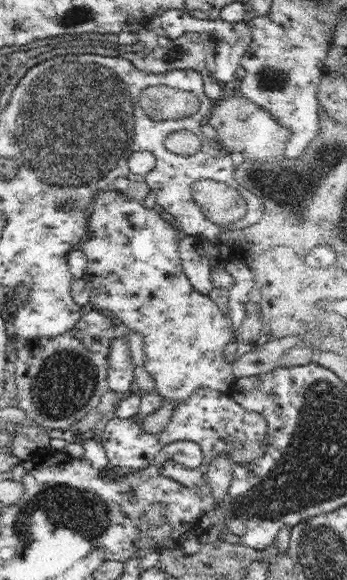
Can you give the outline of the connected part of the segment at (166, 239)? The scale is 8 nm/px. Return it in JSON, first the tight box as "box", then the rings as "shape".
{"box":[81,190,236,434],"shape":[[[110,190],[101,192],[90,205],[93,207],[93,212],[90,215],[88,221],[88,229],[86,238],[81,242],[81,249],[89,260],[85,276],[89,279],[92,289],[90,293],[89,302],[93,303],[95,310],[109,309],[113,311],[115,315],[130,329],[130,333],[139,332],[143,336],[144,342],[144,368],[149,372],[153,379],[155,379],[155,389],[161,398],[165,399],[165,403],[161,403],[160,411],[155,411],[153,416],[147,416],[141,421],[141,429],[144,433],[149,434],[161,434],[165,429],[165,426],[169,423],[171,417],[173,417],[173,403],[179,403],[182,399],[187,399],[197,389],[207,388],[216,389],[221,393],[230,392],[232,383],[236,380],[234,373],[232,372],[231,364],[225,361],[225,347],[231,339],[233,339],[233,332],[231,332],[231,318],[229,315],[223,314],[219,306],[210,298],[208,294],[203,294],[197,291],[188,280],[183,266],[181,266],[181,258],[179,258],[178,241],[181,236],[180,230],[175,222],[173,222],[168,216],[166,216],[158,207],[149,209],[139,203],[139,201],[133,201],[133,199],[127,199],[127,197],[118,190]]]}

